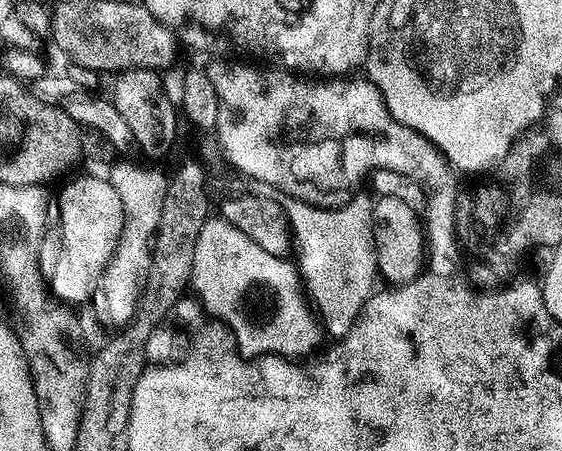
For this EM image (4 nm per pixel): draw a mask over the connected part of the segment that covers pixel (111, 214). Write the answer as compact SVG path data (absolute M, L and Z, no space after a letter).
M83 174L80 178L71 178L59 190L59 251L49 266L49 290L60 303L87 302L96 297L100 289L103 274L115 254L115 249L123 227L123 209L117 190L106 177L94 178L91 174Z

